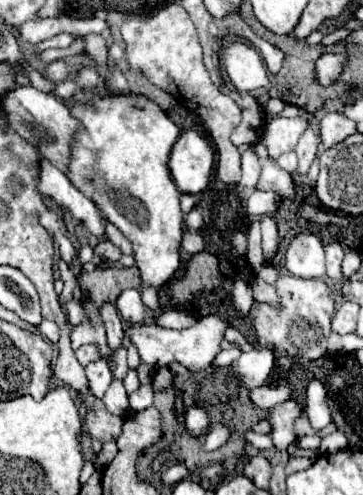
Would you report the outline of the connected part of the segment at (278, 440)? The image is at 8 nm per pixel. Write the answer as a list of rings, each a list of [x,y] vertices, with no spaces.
[[[288,399],[274,409],[270,409],[268,421],[272,426],[271,438],[274,446],[280,451],[286,451],[290,443],[296,441],[296,431],[294,431],[294,421],[302,415],[302,409],[296,401]]]

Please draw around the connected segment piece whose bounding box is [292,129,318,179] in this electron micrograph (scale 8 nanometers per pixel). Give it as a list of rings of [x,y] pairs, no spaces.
[[[308,129],[308,131],[300,137],[300,141],[298,141],[298,145],[296,145],[298,169],[292,173],[292,179],[302,177],[302,175],[308,173],[308,169],[310,169],[314,157],[316,157],[316,151],[318,151],[318,137],[314,135],[312,129]]]

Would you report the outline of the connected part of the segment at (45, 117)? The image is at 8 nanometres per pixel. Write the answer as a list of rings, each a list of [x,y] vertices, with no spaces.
[[[18,87],[16,91],[2,97],[2,109],[8,113],[10,127],[16,129],[28,143],[40,149],[40,153],[52,163],[62,169],[62,173],[68,173],[70,165],[70,153],[72,153],[72,139],[82,125],[78,125],[78,119],[70,113],[66,105],[62,105],[56,97],[42,93],[34,87]]]

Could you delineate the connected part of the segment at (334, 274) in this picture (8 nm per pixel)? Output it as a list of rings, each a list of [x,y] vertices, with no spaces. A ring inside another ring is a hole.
[[[328,243],[326,245],[326,267],[328,267],[328,277],[338,281],[342,279],[342,271],[340,271],[340,263],[344,257],[344,247],[340,243]]]

